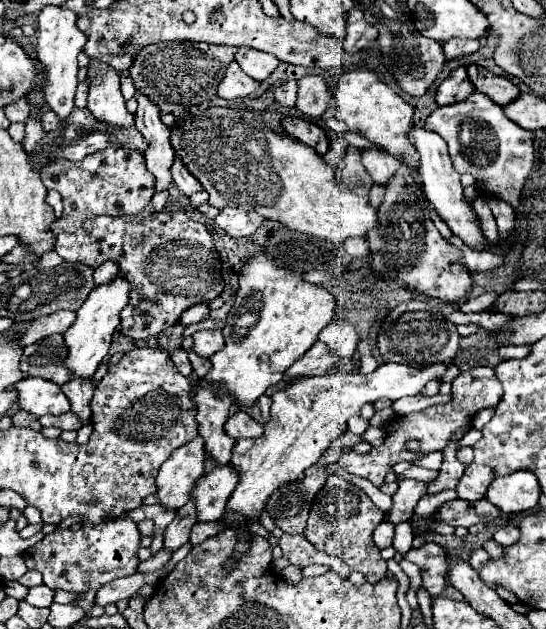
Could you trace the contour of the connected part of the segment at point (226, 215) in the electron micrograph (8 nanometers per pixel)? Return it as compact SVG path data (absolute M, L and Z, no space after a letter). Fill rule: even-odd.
M224 207L214 219L218 227L222 227L232 237L250 237L264 221L258 213L248 213L234 207Z

